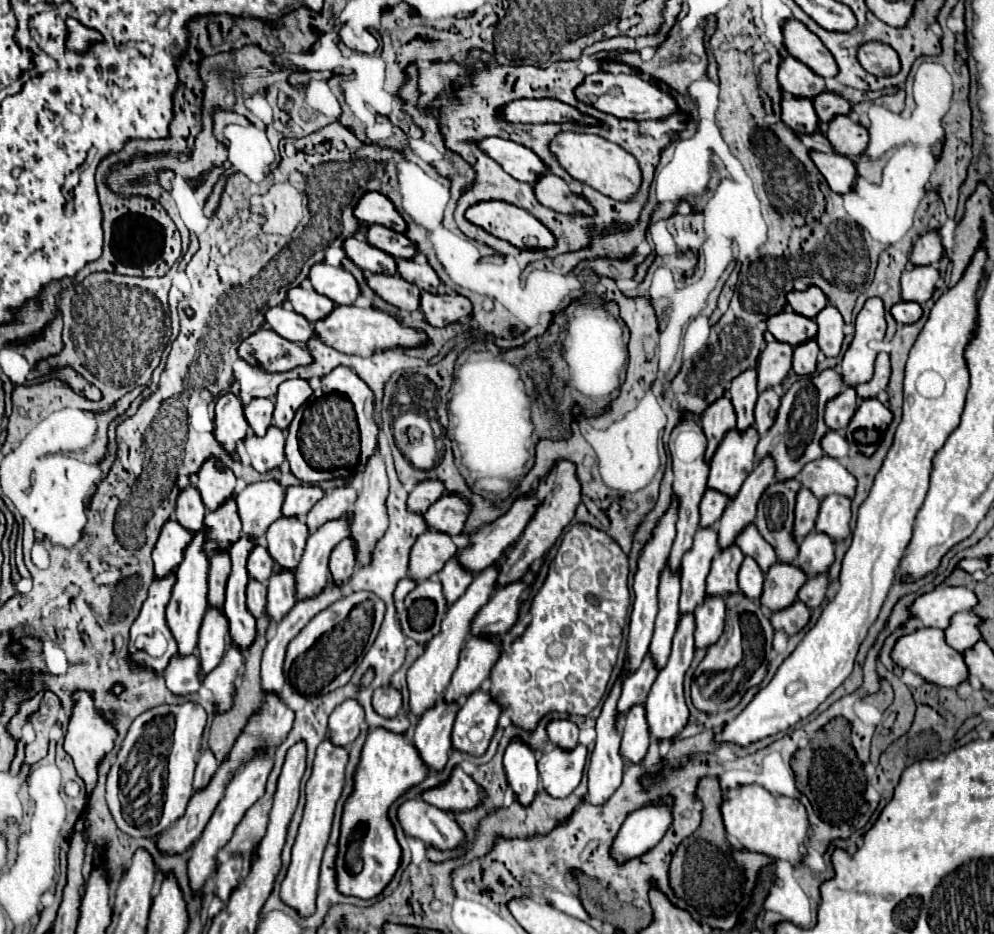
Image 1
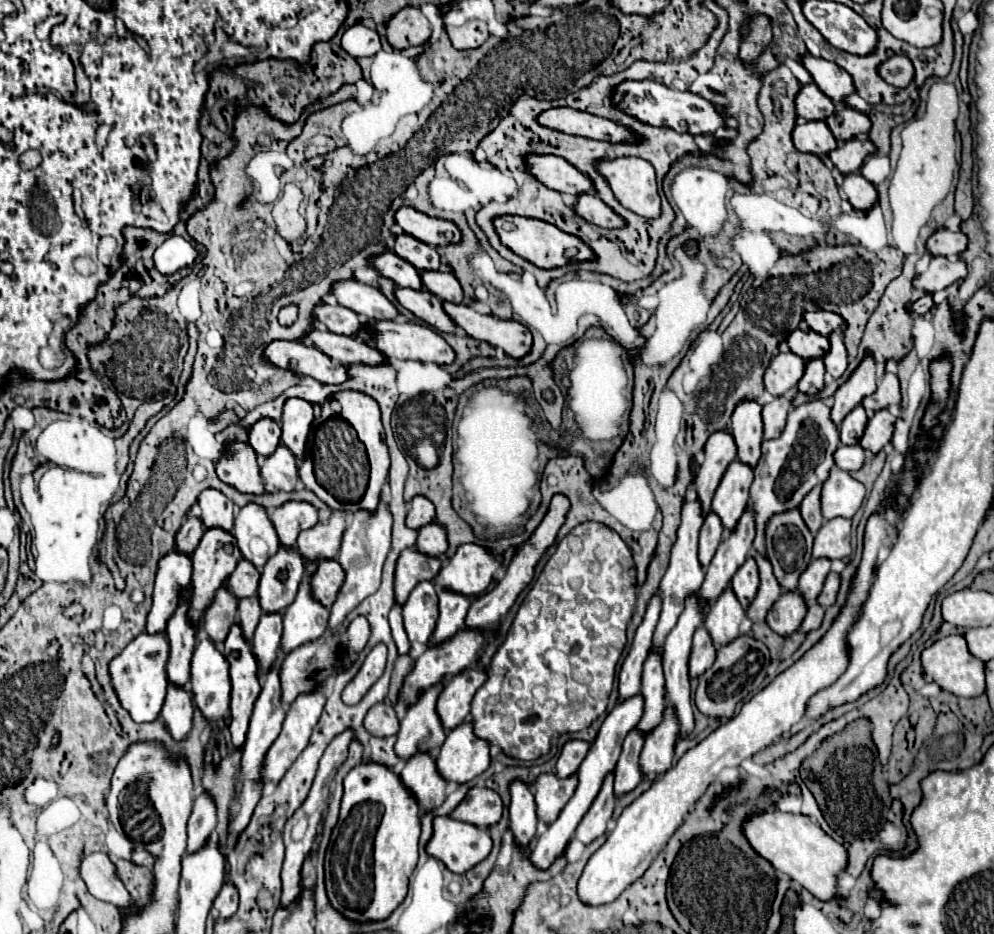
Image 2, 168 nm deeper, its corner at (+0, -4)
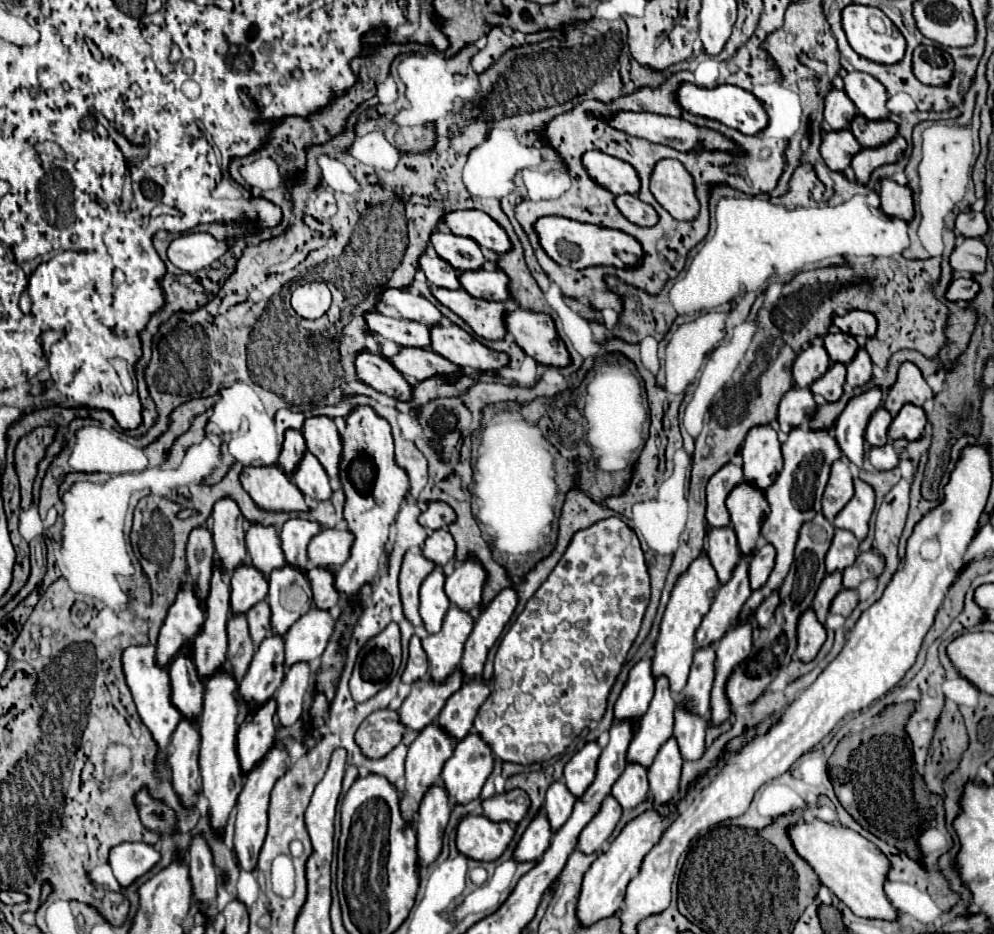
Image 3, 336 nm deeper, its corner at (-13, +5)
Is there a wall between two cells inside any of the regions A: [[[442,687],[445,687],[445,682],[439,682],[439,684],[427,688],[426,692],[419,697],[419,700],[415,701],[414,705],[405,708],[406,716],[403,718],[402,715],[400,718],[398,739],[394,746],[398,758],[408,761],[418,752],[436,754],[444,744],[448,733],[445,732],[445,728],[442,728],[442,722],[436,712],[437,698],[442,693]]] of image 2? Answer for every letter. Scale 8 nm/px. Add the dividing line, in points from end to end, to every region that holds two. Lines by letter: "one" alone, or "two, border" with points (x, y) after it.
A: one

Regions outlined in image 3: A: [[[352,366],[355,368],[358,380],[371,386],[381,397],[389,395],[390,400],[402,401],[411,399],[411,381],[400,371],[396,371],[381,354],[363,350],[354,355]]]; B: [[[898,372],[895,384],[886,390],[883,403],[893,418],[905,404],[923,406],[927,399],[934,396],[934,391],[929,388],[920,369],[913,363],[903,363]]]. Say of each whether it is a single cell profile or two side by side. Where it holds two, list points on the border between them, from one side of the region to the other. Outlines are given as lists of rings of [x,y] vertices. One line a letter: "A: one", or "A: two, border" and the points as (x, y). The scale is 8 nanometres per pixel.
A: one
B: one

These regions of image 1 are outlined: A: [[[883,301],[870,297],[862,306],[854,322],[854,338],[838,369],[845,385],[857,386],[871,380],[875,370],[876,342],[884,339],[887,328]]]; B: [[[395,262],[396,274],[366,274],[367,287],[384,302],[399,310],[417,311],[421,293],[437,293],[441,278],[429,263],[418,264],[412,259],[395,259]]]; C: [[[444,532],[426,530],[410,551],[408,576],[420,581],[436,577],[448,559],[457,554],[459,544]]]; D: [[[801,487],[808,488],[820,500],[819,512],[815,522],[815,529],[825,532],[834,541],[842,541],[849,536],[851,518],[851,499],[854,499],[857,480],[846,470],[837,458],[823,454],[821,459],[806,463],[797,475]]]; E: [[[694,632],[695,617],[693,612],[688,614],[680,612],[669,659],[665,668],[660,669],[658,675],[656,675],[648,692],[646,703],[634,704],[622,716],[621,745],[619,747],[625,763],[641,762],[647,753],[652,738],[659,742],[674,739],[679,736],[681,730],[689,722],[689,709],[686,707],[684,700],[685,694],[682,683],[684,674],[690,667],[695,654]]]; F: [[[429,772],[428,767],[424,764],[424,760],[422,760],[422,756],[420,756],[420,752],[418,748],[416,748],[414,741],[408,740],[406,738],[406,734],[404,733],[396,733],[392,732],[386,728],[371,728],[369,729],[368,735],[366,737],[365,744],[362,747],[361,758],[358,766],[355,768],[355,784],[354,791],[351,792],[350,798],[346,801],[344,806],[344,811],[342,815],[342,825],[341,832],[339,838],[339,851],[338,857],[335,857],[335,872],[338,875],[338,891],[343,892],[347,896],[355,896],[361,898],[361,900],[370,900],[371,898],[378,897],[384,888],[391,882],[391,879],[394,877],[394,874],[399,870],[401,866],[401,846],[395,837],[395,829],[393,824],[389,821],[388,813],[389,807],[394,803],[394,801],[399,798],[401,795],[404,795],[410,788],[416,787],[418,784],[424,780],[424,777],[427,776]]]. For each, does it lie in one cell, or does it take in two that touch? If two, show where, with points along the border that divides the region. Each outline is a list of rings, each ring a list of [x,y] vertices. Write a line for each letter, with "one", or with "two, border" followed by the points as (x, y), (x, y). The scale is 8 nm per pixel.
A: one
B: two, border (396, 273), (403, 279), (414, 283), (422, 291)
C: one
D: two, border (851, 498), (840, 493), (829, 493), (820, 501)
E: two, border (644, 704), (646, 726), (652, 737)
F: one

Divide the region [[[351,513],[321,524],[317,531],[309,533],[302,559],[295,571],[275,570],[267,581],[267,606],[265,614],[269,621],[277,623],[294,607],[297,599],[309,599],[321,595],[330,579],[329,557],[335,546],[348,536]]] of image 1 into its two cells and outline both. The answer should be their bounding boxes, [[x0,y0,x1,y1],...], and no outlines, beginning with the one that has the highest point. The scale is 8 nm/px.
[[294,513,351,599],[265,570,297,623]]

